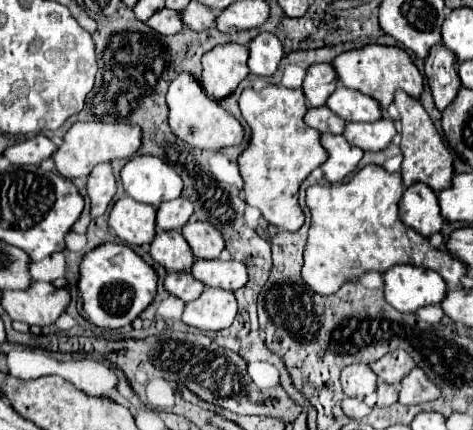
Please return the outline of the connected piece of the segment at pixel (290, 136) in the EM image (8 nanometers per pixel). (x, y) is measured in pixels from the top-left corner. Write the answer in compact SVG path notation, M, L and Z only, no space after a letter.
M265 86L255 92L245 88L239 98L243 120L251 128L251 142L239 154L239 172L243 178L245 202L261 210L263 218L281 230L295 232L303 222L305 214L297 202L301 182L327 160L325 148L319 144L319 132L305 126L303 114L307 102L303 90L291 90L285 86Z

